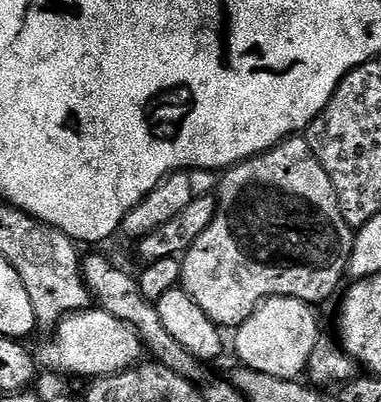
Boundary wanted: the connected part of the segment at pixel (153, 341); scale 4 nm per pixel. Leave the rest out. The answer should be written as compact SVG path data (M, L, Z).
M85 254L81 263L81 274L85 278L85 284L89 289L92 301L102 310L106 310L115 320L123 320L131 328L135 328L141 336L144 349L149 350L154 359L162 366L171 368L179 376L188 378L194 384L201 384L205 378L206 363L199 361L183 344L178 344L176 340L171 340L171 332L163 328L163 320L159 320L159 312L156 305L139 292L139 284L136 277L125 270L120 270L109 258L104 258L101 254Z

